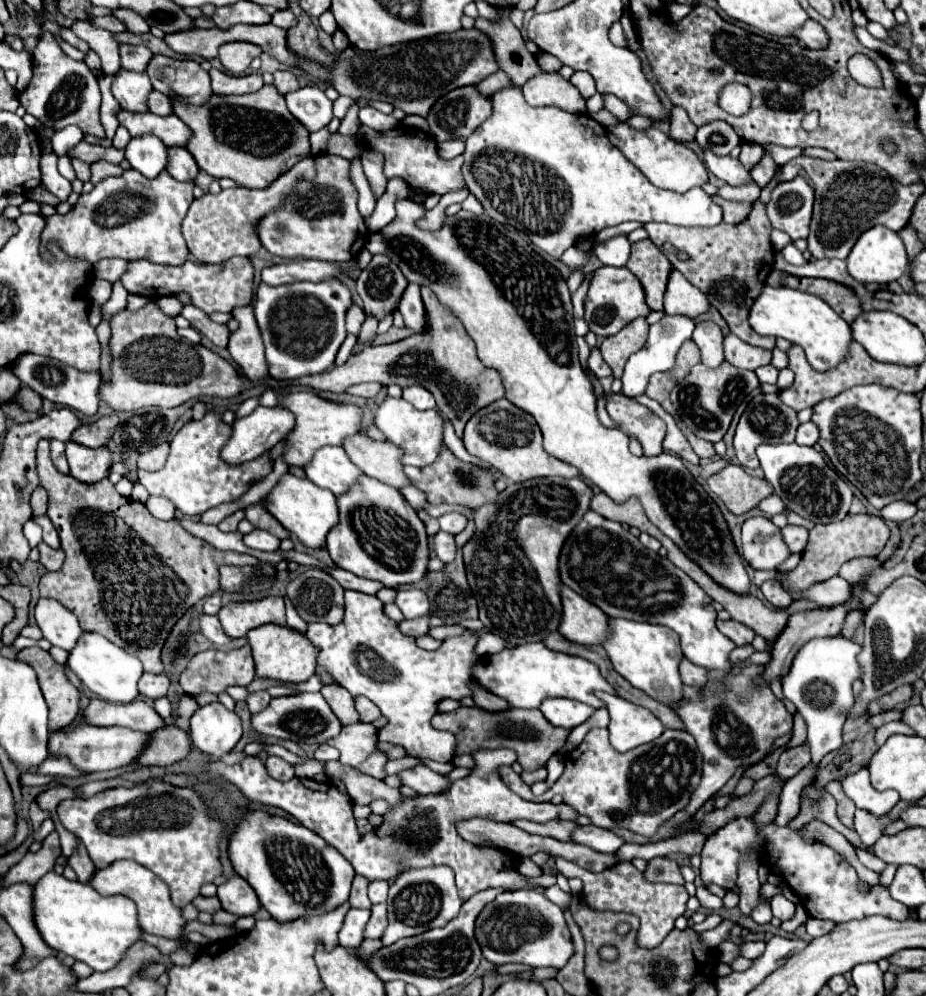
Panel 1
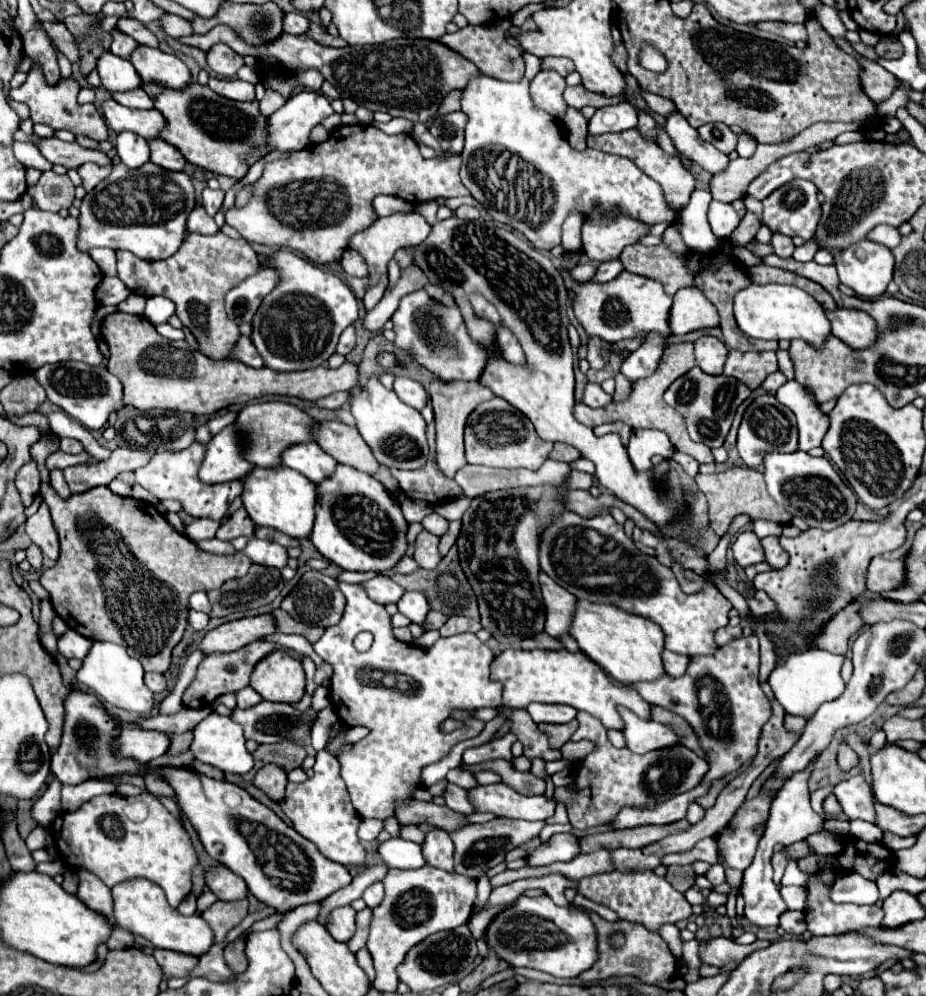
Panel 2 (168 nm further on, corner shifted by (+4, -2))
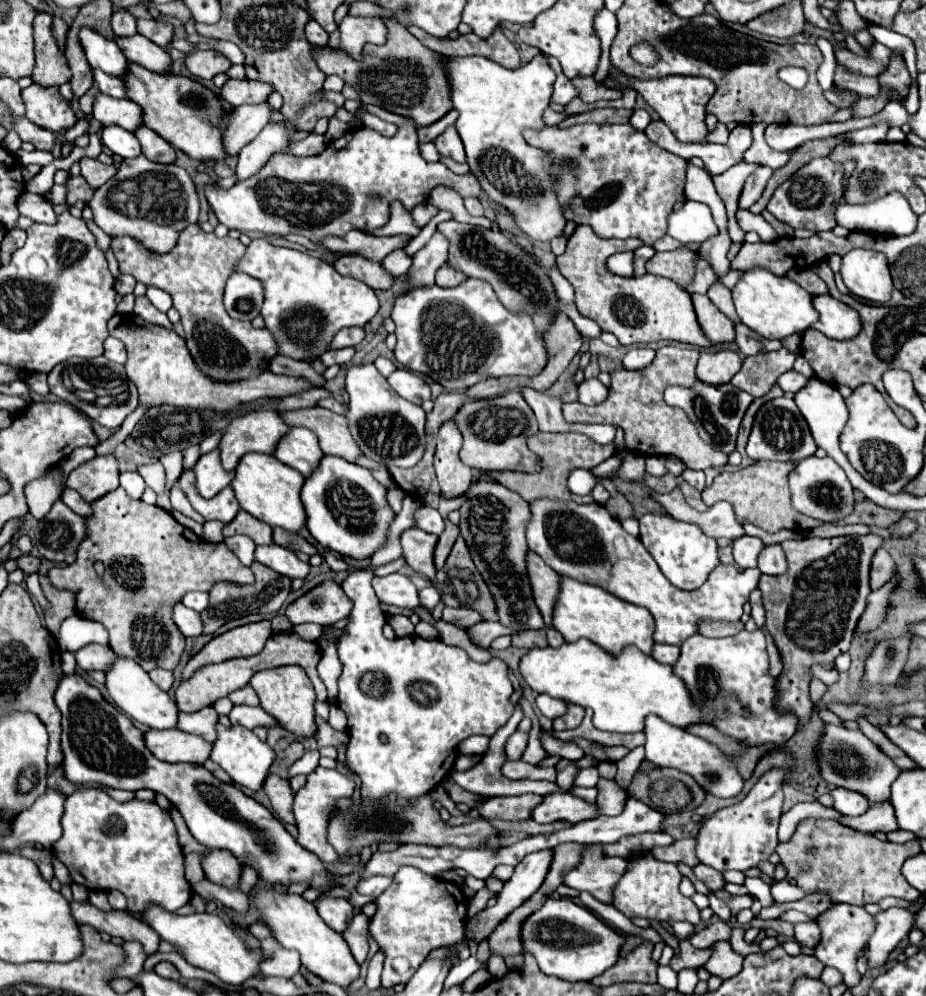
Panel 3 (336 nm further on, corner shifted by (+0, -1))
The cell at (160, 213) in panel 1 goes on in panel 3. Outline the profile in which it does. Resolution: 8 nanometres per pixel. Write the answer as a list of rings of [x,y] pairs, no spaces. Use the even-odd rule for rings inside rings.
[[[138,156],[138,158],[132,158],[132,160],[124,160],[122,166],[118,168],[118,174],[108,180],[106,184],[102,184],[92,200],[88,202],[92,214],[94,214],[94,222],[110,236],[110,238],[116,238],[116,236],[130,236],[134,240],[138,240],[144,248],[156,252],[156,254],[166,254],[170,252],[174,246],[176,246],[176,240],[180,236],[180,232],[192,224],[192,222],[198,222],[198,212],[200,212],[200,202],[198,202],[198,190],[196,190],[196,184],[192,182],[190,174],[172,164],[172,166],[166,166],[166,164],[156,164],[156,162],[150,162],[146,156]]]

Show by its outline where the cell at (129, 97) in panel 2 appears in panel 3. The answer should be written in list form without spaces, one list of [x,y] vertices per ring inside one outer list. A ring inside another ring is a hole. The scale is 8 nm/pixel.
[[[94,70],[94,82],[98,84],[102,94],[108,94],[112,98],[128,98],[126,84],[120,78],[114,78],[114,76],[108,76],[108,74],[100,72],[100,70]]]

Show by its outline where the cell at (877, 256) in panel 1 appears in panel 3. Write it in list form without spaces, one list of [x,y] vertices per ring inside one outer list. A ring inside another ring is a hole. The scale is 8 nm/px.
[[[854,248],[842,258],[842,280],[848,290],[874,304],[886,304],[894,290],[888,260],[882,252]]]

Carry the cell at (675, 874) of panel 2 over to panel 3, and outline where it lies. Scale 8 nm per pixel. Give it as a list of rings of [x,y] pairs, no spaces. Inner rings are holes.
[[[698,864],[696,868],[692,868],[692,872],[694,872],[694,876],[696,876],[700,882],[704,882],[712,892],[716,892],[718,888],[724,888],[724,878],[722,878],[722,874],[716,872],[714,868],[708,868],[706,864]]]

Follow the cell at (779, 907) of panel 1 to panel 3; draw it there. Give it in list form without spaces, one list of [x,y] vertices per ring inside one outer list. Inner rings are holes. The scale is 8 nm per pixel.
[[[800,922],[794,924],[794,940],[800,942],[802,946],[816,946],[820,940],[820,928],[816,922]]]

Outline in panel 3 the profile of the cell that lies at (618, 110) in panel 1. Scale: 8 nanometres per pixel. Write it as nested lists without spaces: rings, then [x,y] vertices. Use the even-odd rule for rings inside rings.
[[[634,110],[628,122],[630,122],[636,130],[644,130],[644,128],[648,126],[648,122],[650,122],[650,114],[648,114],[646,110]]]

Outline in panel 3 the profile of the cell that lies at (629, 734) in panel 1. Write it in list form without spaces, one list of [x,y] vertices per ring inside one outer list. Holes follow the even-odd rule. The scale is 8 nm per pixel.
[[[648,716],[644,722],[644,734],[646,734],[646,758],[658,766],[670,766],[670,768],[678,768],[682,772],[688,772],[690,776],[696,776],[696,782],[710,794],[718,796],[718,798],[732,798],[742,790],[742,776],[738,774],[736,766],[728,760],[724,760],[724,754],[712,746],[710,742],[682,730],[676,728],[664,720],[660,720],[658,716]]]

